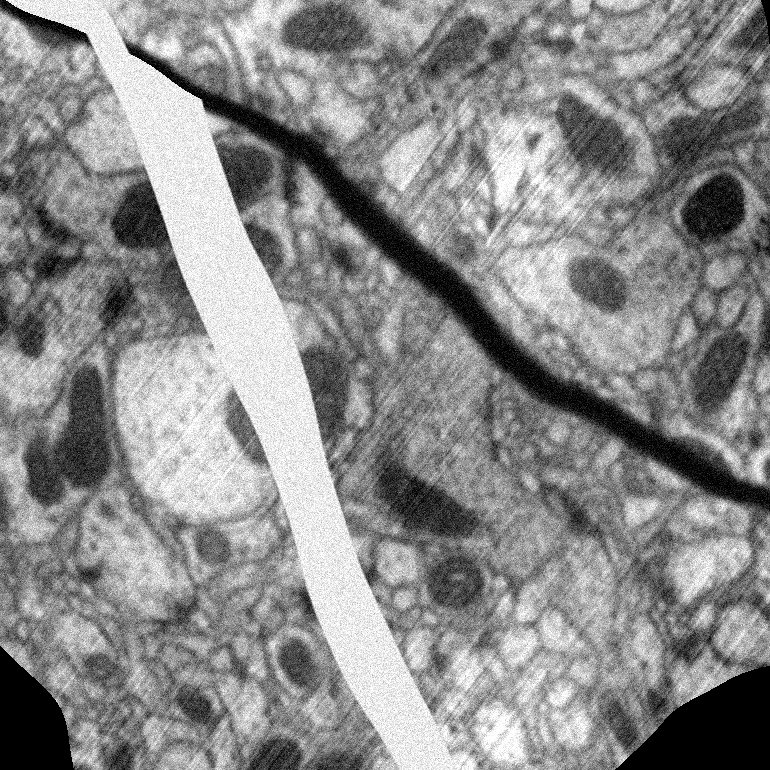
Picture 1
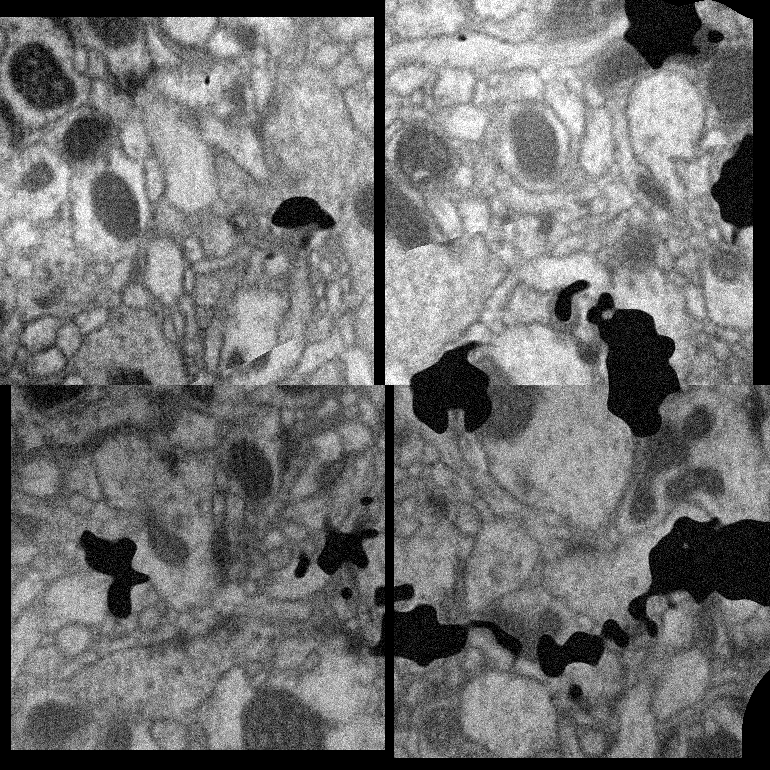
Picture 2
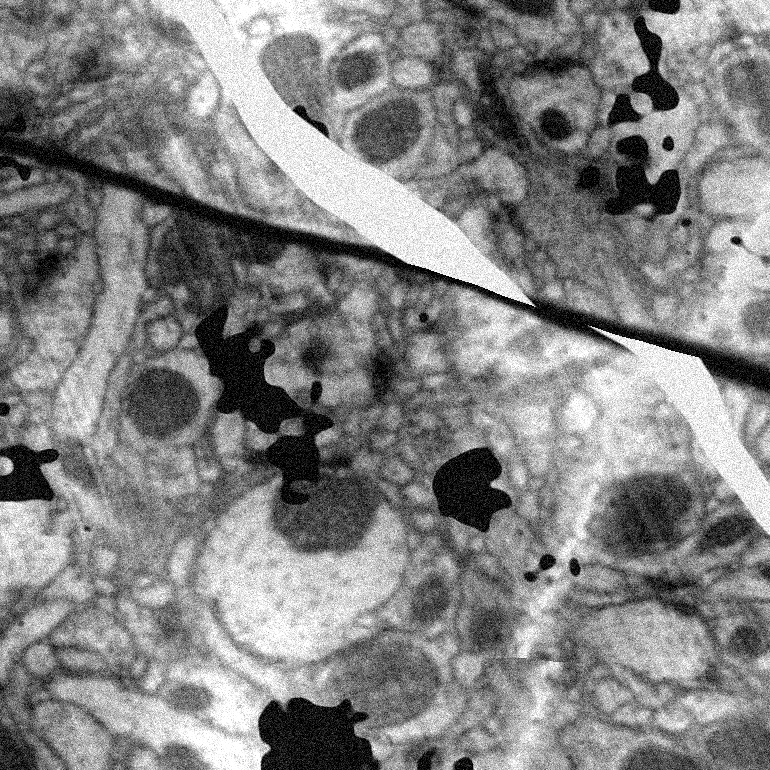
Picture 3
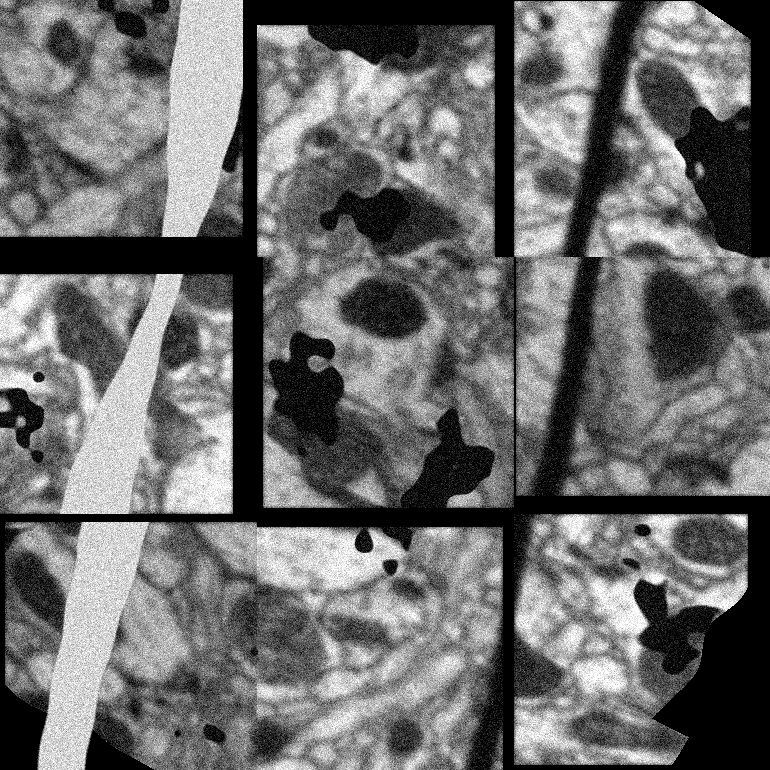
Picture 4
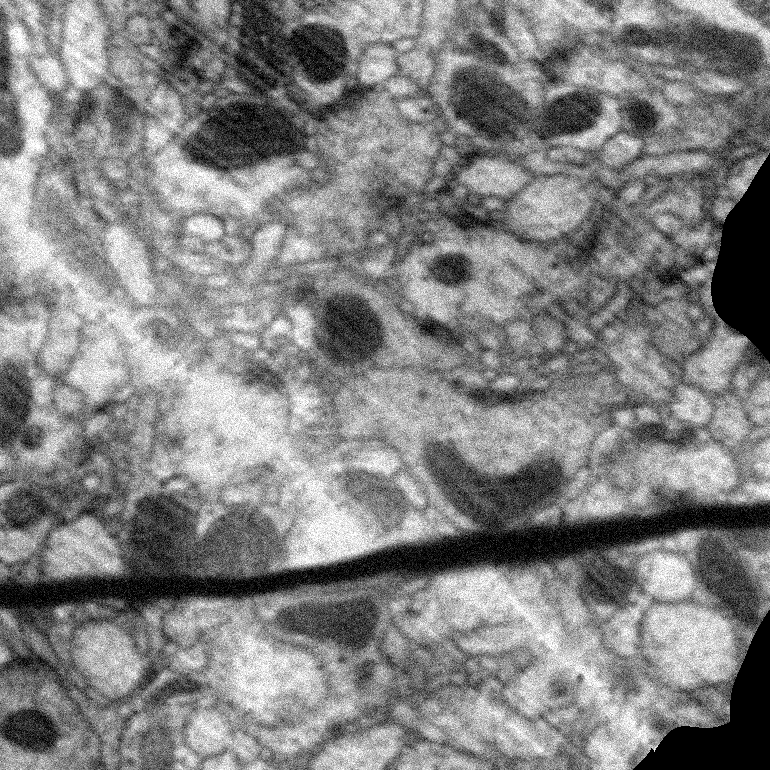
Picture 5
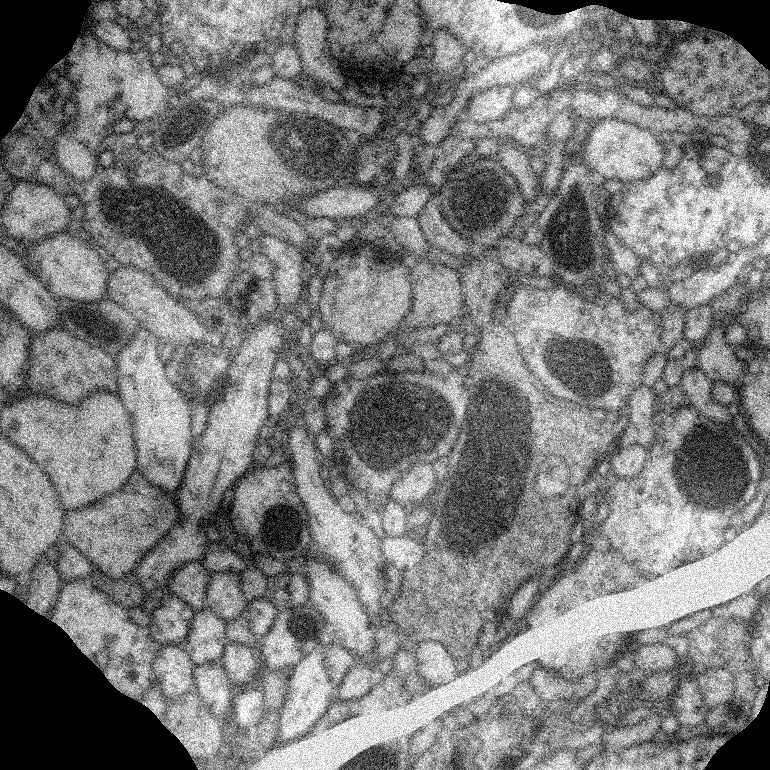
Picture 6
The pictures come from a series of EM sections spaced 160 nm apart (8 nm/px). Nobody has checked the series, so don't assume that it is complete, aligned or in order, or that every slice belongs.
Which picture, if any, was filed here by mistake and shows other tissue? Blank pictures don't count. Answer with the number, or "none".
6

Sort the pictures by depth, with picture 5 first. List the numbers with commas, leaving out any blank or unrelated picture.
5, 1, 2, 3, 4

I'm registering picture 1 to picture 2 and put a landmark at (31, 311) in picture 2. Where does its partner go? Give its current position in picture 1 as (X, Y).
(751, 321)

